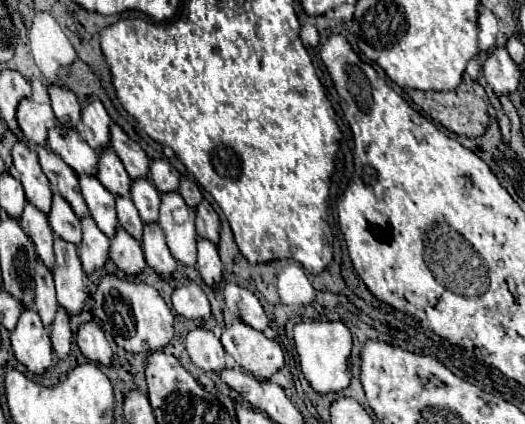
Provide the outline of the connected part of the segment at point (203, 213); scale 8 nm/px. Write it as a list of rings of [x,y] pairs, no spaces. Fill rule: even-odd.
[[[203,199],[197,205],[197,219],[195,219],[195,227],[197,227],[197,235],[211,239],[213,243],[219,241],[219,215],[215,213],[213,205]]]

